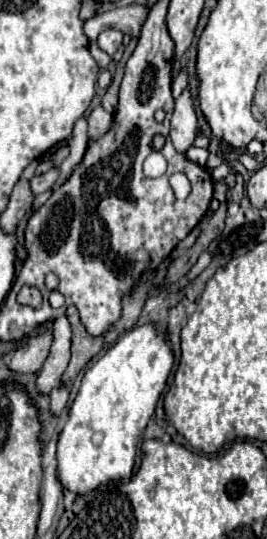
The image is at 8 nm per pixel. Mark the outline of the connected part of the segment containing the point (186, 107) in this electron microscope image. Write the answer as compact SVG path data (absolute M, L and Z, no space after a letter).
M183 91L175 99L175 113L171 117L169 137L173 141L173 147L179 153L185 153L193 145L195 133L197 133L197 117L195 117L193 101L191 101L189 91Z

